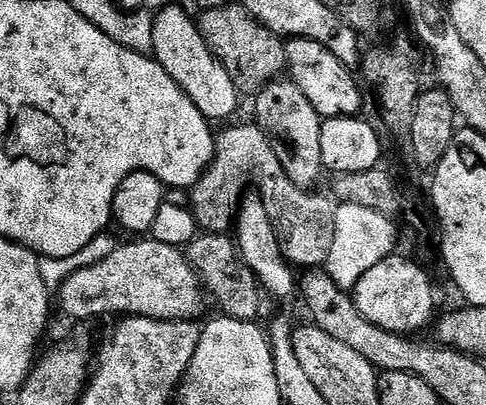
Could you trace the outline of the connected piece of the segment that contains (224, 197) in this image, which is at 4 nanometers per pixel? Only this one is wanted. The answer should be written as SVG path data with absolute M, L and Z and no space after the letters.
M254 124L231 126L218 131L215 140L215 159L190 187L189 209L196 227L209 234L227 234L237 218L237 203L244 197L247 181L255 182L257 196L275 229L279 253L292 267L319 268L327 261L333 232L335 206L326 193L311 194L310 189L293 184L277 160L267 134Z

